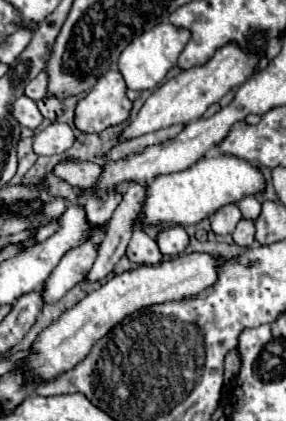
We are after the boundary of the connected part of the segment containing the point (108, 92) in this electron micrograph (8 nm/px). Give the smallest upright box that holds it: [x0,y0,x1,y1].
[74,71,132,133]

